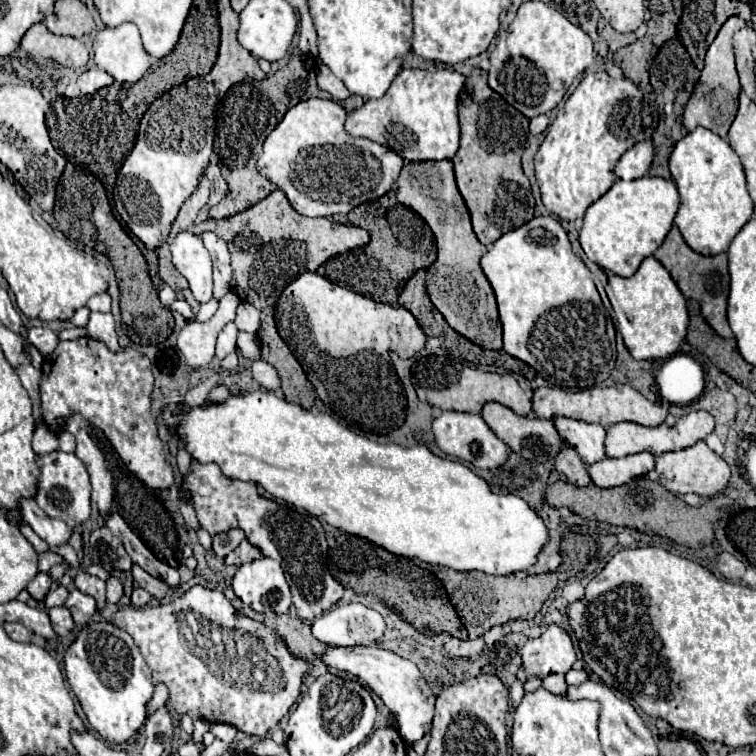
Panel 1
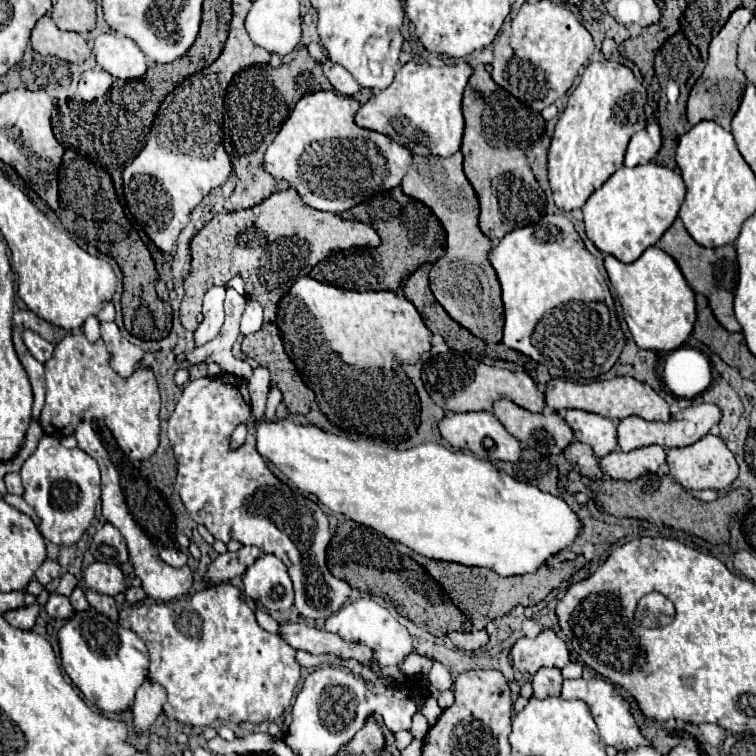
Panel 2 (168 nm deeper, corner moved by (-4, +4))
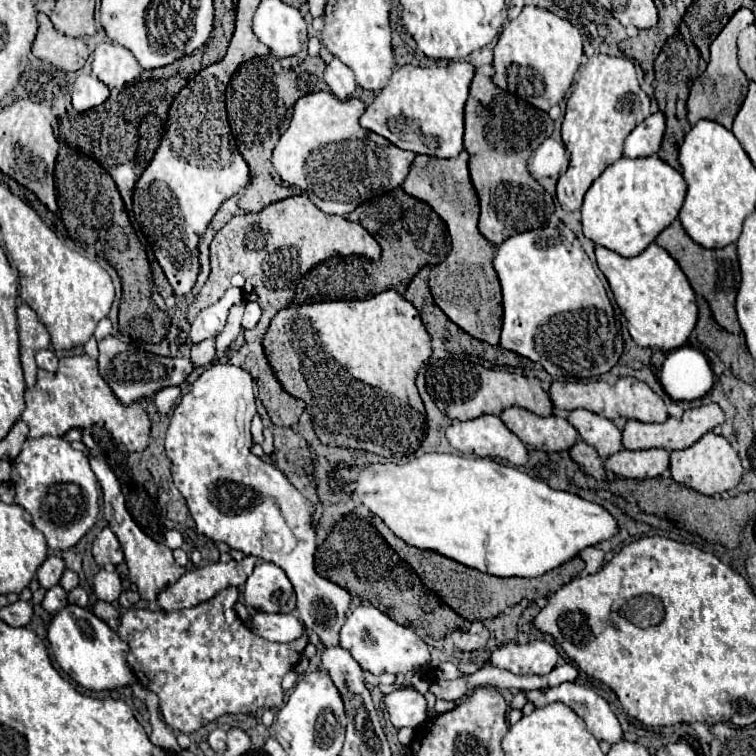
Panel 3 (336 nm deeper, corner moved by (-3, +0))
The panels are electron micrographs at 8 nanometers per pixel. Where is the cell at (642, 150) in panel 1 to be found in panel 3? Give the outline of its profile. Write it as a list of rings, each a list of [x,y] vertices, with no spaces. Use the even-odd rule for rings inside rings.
[[[661,111],[649,115],[639,127],[631,131],[631,135],[625,141],[625,157],[639,159],[639,157],[651,157],[659,151],[661,139],[665,131],[665,117]]]

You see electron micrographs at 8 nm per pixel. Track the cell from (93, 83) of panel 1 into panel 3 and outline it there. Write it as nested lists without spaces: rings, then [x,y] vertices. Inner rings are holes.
[[[79,75],[73,85],[73,109],[87,111],[105,103],[109,97],[109,87],[95,75]]]

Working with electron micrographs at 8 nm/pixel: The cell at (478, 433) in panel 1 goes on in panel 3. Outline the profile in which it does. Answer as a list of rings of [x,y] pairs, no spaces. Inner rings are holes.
[[[481,415],[477,419],[469,421],[453,421],[451,427],[445,431],[447,441],[451,447],[465,455],[475,455],[475,457],[493,457],[493,459],[503,459],[511,465],[525,465],[527,463],[527,447],[525,443],[513,435],[503,421],[497,415]]]

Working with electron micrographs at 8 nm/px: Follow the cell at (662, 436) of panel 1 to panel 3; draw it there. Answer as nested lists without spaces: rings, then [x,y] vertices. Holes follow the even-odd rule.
[[[709,403],[701,405],[695,409],[689,409],[683,413],[681,419],[669,417],[665,423],[641,423],[641,421],[627,421],[623,429],[623,447],[629,451],[635,449],[651,449],[651,447],[661,447],[665,451],[675,451],[675,449],[687,449],[693,443],[697,443],[705,433],[709,433],[715,425],[725,423],[725,415],[719,405]]]

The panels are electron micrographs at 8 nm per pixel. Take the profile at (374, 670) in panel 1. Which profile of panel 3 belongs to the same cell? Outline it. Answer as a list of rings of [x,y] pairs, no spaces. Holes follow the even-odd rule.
[[[255,613],[253,619],[247,621],[247,627],[251,627],[251,631],[265,637],[267,641],[277,641],[277,643],[291,643],[305,635],[303,623],[293,613],[287,613],[287,615]]]

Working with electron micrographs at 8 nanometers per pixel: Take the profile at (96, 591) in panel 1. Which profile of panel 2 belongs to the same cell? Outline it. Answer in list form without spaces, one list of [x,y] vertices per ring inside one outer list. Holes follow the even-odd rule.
[[[86,591],[86,599],[88,603],[102,615],[106,615],[108,619],[116,621],[118,619],[118,609],[116,609],[116,601],[108,595],[102,595],[102,593],[96,593],[96,591]]]

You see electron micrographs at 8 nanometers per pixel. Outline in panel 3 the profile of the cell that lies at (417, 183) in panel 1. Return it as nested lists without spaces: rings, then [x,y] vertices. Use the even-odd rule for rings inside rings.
[[[461,151],[455,159],[435,159],[429,155],[417,155],[403,183],[403,191],[431,205],[431,209],[447,223],[451,235],[451,253],[429,273],[429,287],[435,303],[455,325],[459,325],[471,337],[489,345],[499,345],[503,307],[499,279],[497,273],[493,273],[491,265],[497,247],[483,239],[477,229],[479,199],[469,179],[467,159],[467,151]]]

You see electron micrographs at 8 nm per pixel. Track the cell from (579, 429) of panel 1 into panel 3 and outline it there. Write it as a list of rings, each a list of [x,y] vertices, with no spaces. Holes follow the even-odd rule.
[[[575,409],[569,413],[567,421],[577,429],[579,437],[597,449],[601,459],[623,449],[621,445],[621,431],[613,425],[613,421],[595,415],[585,409]]]

